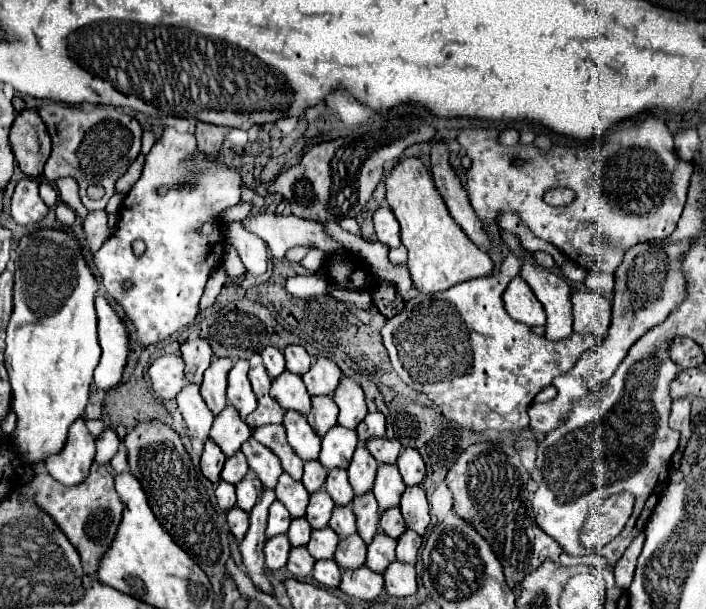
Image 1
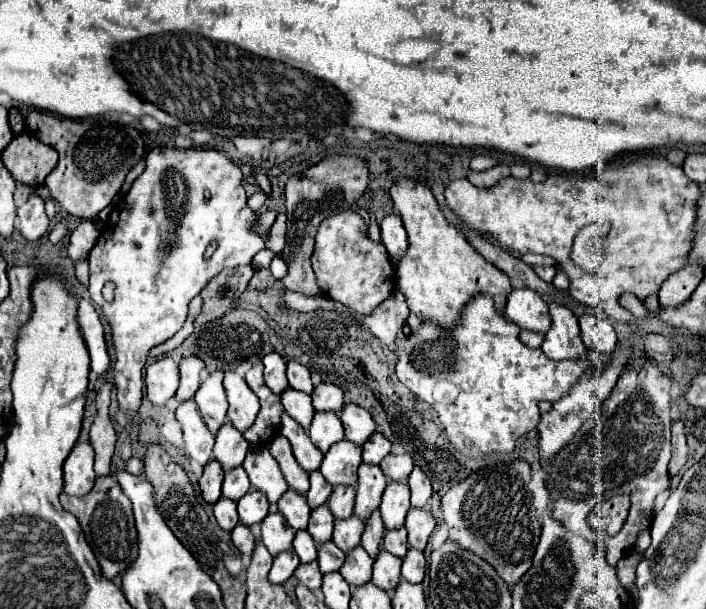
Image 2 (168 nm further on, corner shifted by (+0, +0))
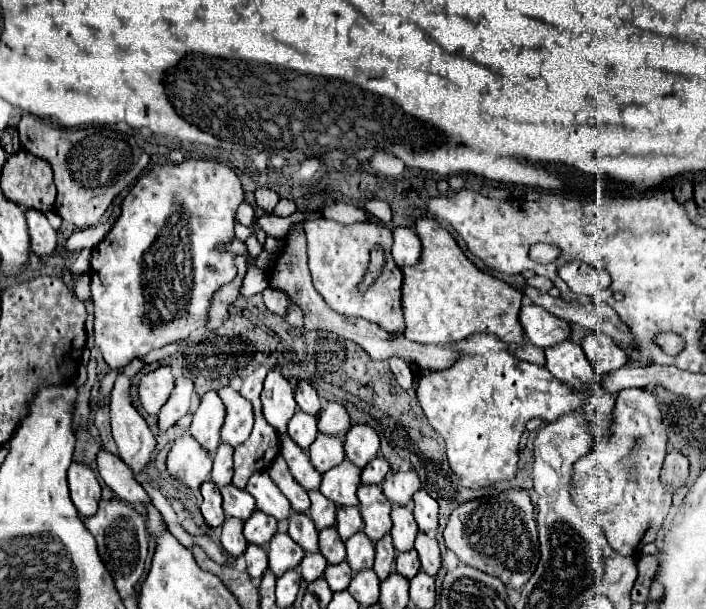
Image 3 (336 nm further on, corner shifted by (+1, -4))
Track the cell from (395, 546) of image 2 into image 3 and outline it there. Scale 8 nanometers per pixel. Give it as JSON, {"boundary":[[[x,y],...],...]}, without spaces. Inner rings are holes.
{"boundary":[[[411,549],[411,551],[397,553],[395,565],[397,565],[397,573],[401,573],[401,575],[407,577],[407,579],[411,579],[411,577],[419,571],[419,557],[417,557],[417,551]]]}

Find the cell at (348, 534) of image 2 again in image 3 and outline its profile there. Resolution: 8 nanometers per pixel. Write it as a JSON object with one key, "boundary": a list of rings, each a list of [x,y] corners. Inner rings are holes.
{"boundary":[[[363,531],[351,535],[345,541],[345,549],[347,549],[347,563],[351,565],[351,569],[355,573],[359,569],[371,569],[373,567],[373,557],[375,557],[373,541]]]}

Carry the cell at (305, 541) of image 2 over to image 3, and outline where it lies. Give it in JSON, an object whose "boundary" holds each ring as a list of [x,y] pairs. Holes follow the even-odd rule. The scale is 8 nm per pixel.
{"boundary":[[[305,553],[303,561],[301,561],[301,573],[303,573],[303,579],[309,583],[309,581],[315,581],[315,577],[321,577],[325,567],[327,567],[327,561],[321,553]]]}

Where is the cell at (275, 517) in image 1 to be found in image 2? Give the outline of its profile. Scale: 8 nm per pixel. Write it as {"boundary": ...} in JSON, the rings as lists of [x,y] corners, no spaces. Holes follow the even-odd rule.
{"boundary":[[[270,513],[262,521],[262,541],[268,547],[272,557],[276,557],[284,551],[290,551],[294,535],[296,535],[296,531],[284,521],[282,513]]]}

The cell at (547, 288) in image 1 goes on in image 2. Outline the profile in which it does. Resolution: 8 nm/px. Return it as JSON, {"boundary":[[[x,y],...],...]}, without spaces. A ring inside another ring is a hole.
{"boundary":[[[550,303],[550,315],[552,315],[552,327],[544,335],[542,343],[544,355],[554,361],[584,357],[586,347],[580,339],[576,315],[560,303]]]}

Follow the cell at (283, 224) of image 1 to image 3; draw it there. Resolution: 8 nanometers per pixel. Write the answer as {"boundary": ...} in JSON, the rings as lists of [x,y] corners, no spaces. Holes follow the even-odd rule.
{"boundary":[[[187,159],[183,163],[157,163],[151,171],[145,171],[141,179],[135,181],[135,187],[123,199],[123,213],[117,217],[113,229],[105,239],[93,247],[91,253],[91,297],[95,301],[95,345],[99,345],[105,363],[111,369],[117,369],[117,381],[111,391],[111,429],[117,443],[121,459],[139,473],[155,449],[155,437],[133,407],[129,389],[131,379],[121,373],[135,357],[143,357],[149,351],[163,347],[167,343],[185,339],[193,331],[205,325],[209,297],[221,285],[229,283],[237,275],[235,255],[229,251],[219,251],[219,245],[227,245],[235,239],[235,211],[243,201],[243,189],[237,173],[219,161],[205,159]],[[213,173],[225,175],[221,181],[215,181]]]}

